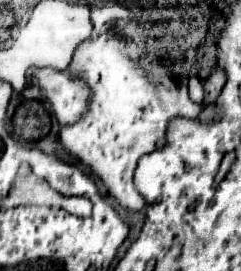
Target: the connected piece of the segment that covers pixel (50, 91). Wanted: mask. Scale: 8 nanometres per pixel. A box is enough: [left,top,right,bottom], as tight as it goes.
[36,67,90,125]

